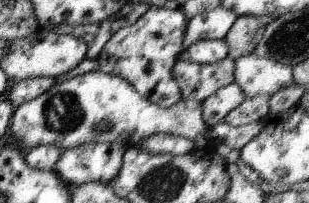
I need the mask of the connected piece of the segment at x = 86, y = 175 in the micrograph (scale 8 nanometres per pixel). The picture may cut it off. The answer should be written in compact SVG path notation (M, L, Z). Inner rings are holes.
M90 143L68 148L56 160L53 172L66 186L87 182L108 185L122 166L124 147L117 143Z

